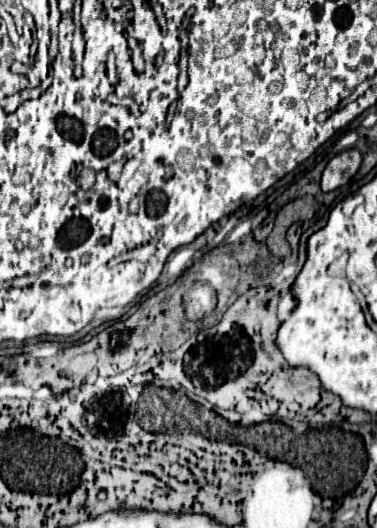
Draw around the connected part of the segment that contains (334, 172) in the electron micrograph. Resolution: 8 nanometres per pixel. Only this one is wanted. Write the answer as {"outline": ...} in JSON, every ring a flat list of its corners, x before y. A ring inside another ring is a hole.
{"outline":[[355,148,345,150,345,152,337,154,335,158,331,158,323,170,321,190,331,192,331,190,347,184,357,174,359,162,361,162,361,154]]}

